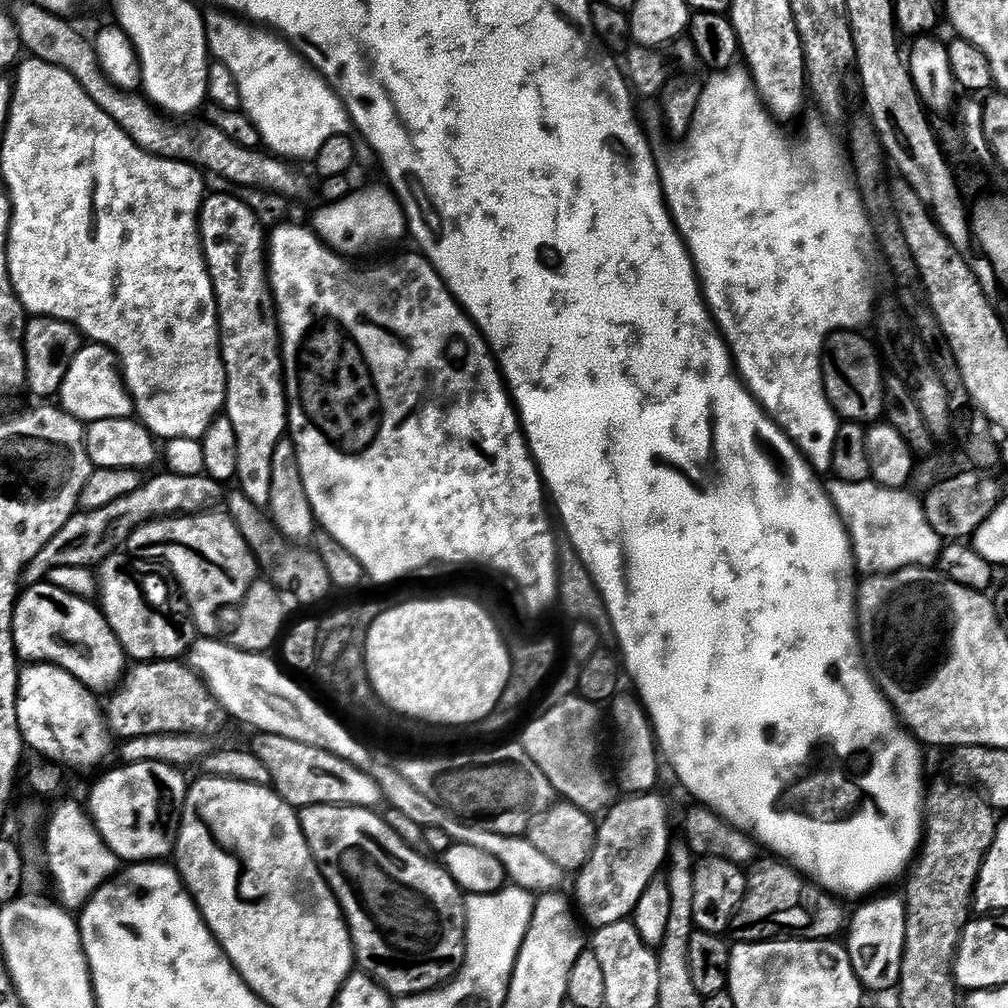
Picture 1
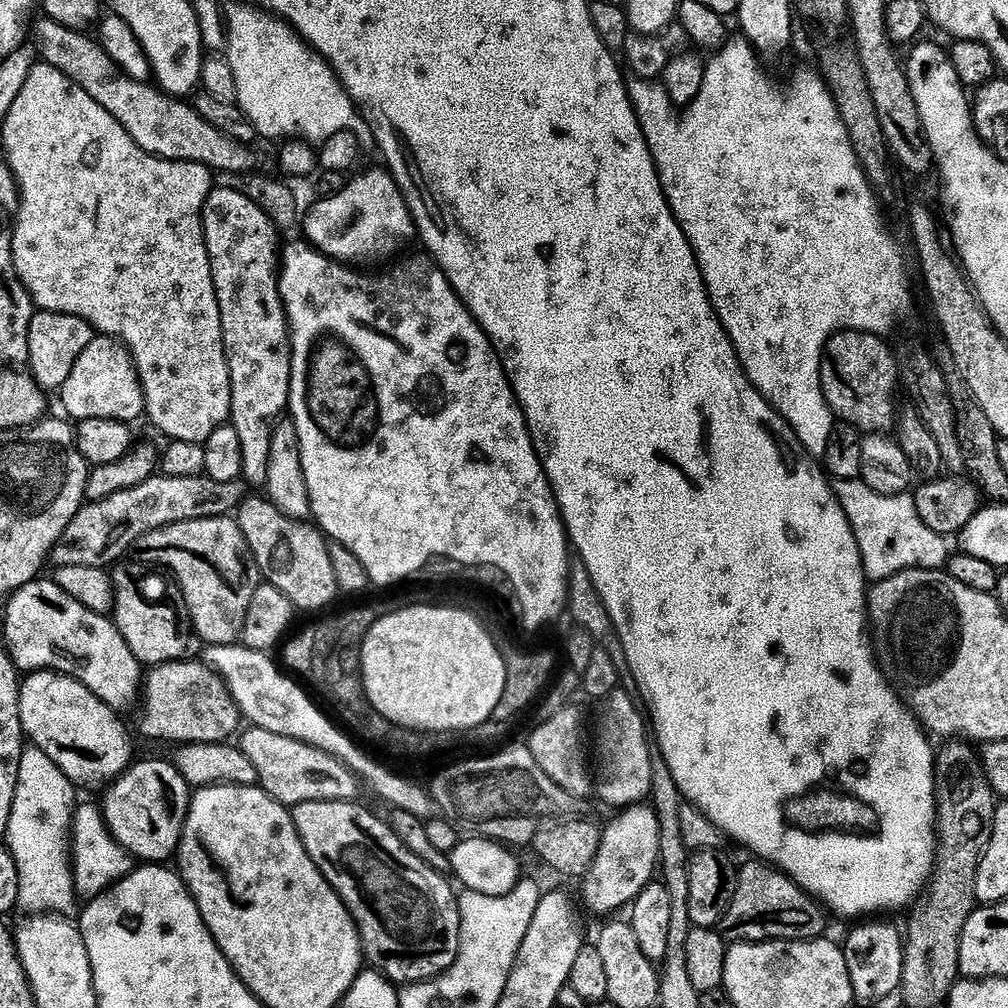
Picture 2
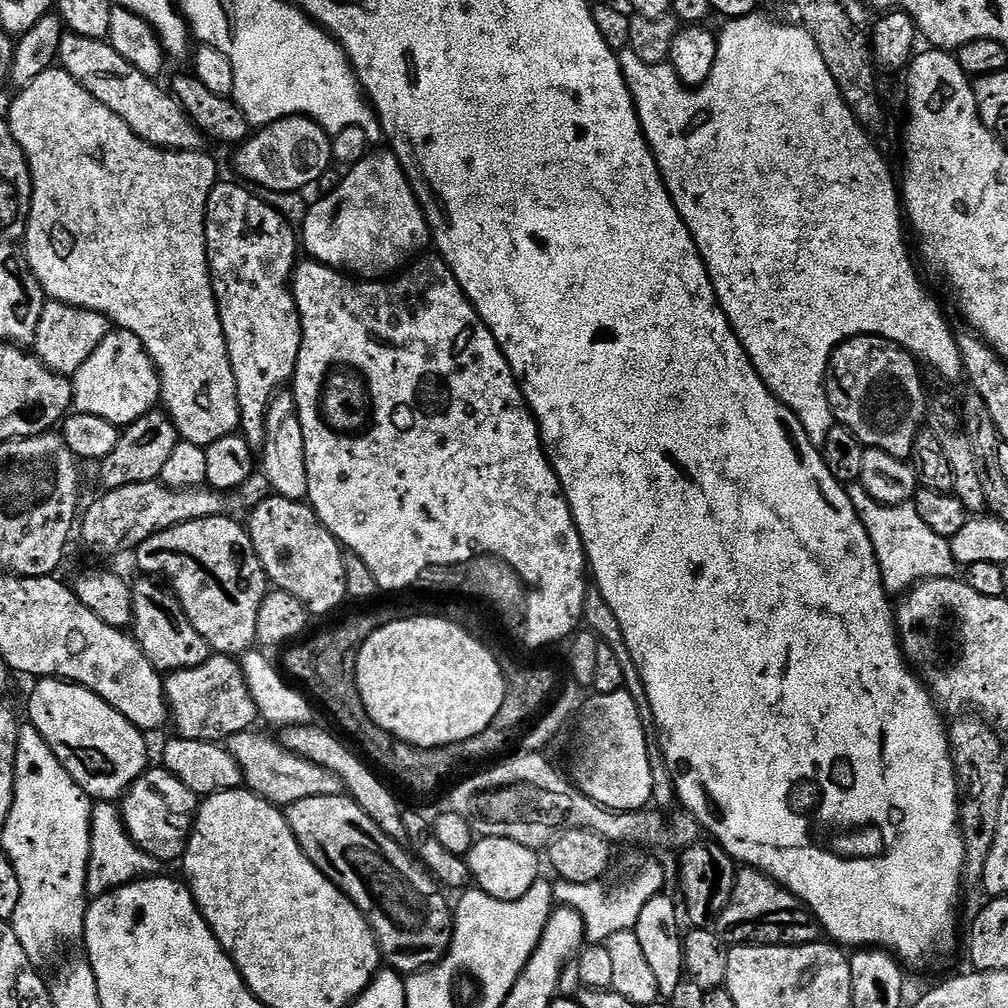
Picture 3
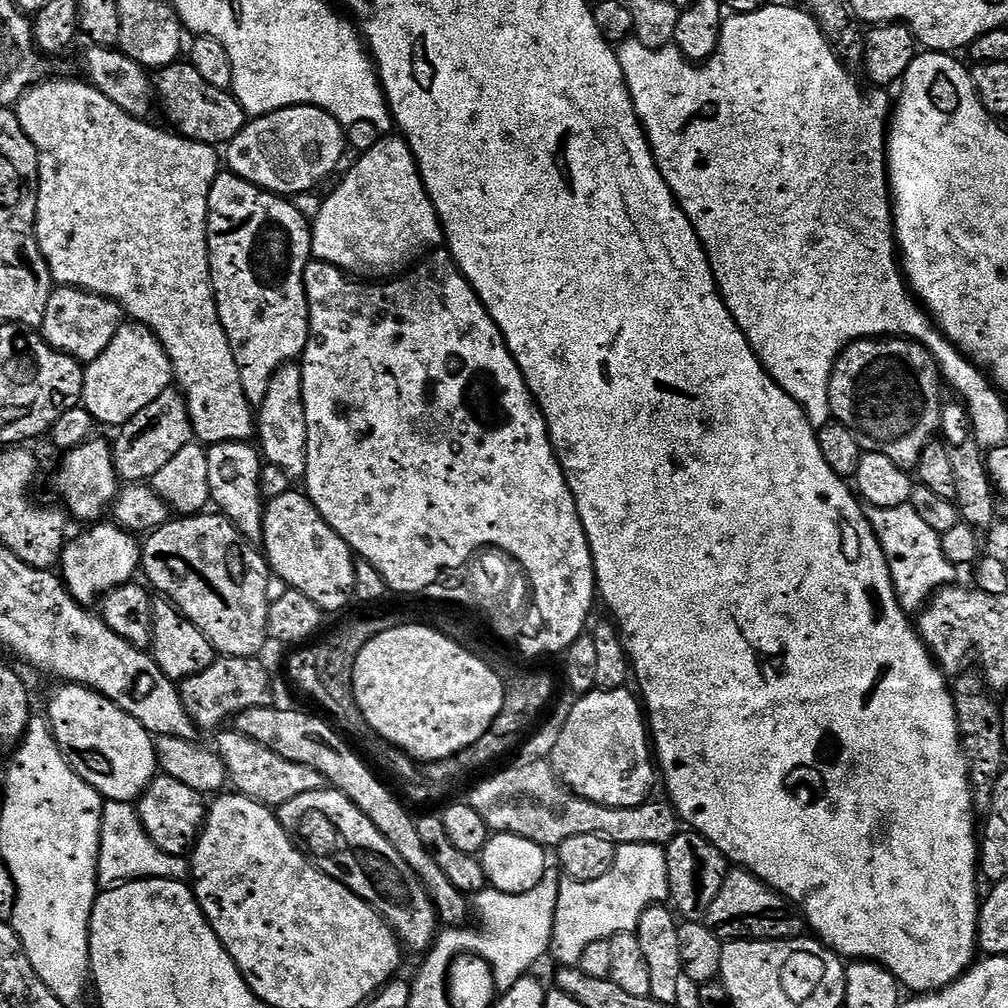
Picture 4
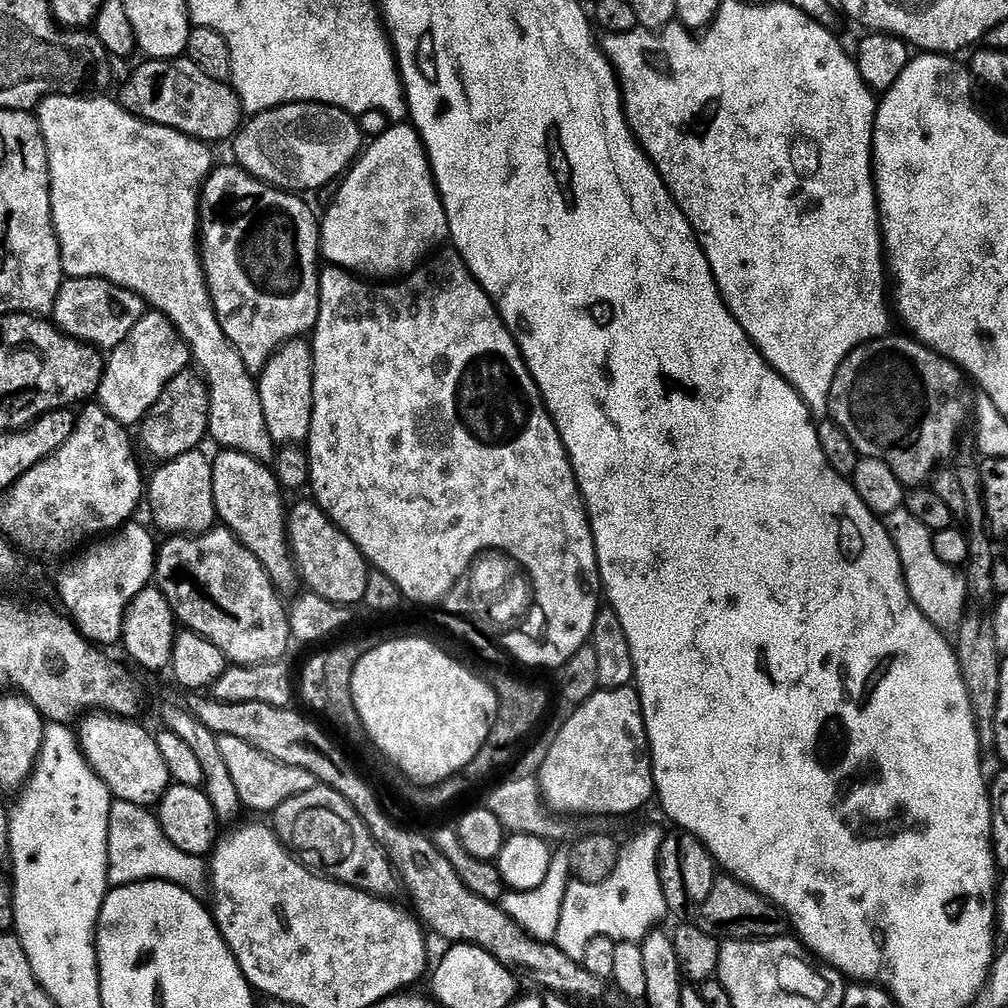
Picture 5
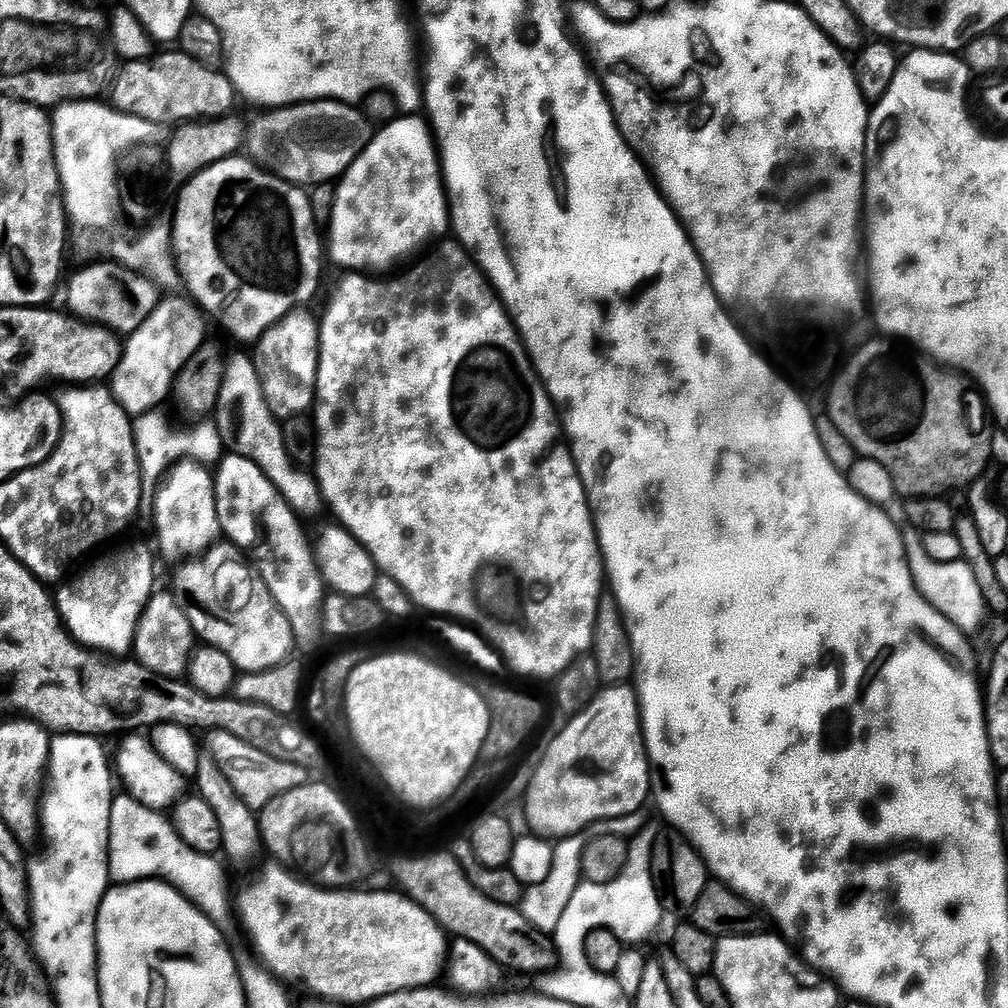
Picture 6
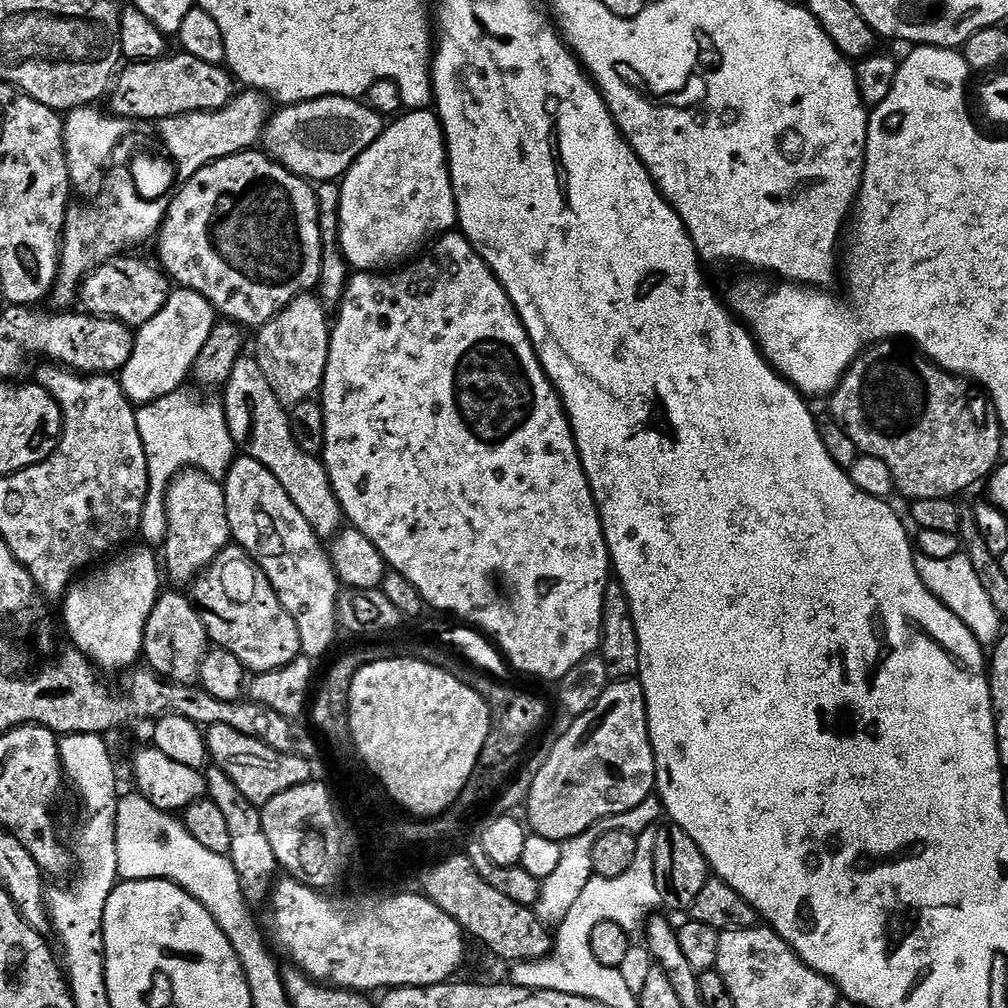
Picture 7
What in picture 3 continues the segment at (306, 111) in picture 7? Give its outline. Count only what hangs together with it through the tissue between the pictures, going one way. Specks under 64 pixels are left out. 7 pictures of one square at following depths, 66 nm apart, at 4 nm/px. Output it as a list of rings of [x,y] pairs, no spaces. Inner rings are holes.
[[[287,116],[264,128],[257,128],[243,144],[235,149],[236,168],[245,176],[243,179],[257,189],[269,188],[272,192],[300,192],[324,176],[324,171],[334,164],[332,155],[333,137],[322,126],[308,116]]]

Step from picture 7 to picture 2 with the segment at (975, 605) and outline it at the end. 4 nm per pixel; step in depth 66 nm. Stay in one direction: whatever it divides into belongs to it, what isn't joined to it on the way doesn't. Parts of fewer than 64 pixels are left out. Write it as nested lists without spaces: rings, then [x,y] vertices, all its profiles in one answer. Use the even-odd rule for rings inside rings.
[[[838,480],[832,484],[834,494],[846,510],[846,518],[854,530],[858,550],[862,554],[864,574],[869,581],[885,580],[911,568],[943,569],[950,559],[949,541],[934,534],[922,518],[918,518],[915,495],[880,496],[866,482],[859,480]]]

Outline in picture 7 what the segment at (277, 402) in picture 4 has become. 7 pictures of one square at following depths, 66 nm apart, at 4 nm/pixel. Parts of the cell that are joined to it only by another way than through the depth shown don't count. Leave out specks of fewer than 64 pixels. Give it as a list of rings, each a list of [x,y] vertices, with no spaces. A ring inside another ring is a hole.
[[[315,295],[298,296],[283,305],[280,313],[255,333],[254,359],[260,364],[266,382],[270,382],[270,390],[281,405],[311,401],[321,391],[328,365],[330,335],[330,320],[324,317],[324,311],[325,305]]]

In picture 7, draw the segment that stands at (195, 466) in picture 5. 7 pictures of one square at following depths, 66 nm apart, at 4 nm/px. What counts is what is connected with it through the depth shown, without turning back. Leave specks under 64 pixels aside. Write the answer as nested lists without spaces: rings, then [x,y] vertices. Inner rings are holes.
[[[188,470],[168,485],[164,509],[168,519],[168,537],[162,545],[162,564],[167,579],[169,576],[174,583],[188,586],[204,569],[216,563],[218,553],[229,547],[232,540],[224,506],[224,489],[211,476]]]

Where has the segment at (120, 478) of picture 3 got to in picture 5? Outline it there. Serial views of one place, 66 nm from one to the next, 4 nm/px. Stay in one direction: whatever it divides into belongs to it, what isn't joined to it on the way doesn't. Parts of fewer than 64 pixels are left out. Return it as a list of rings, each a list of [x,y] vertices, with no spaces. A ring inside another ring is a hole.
[[[187,368],[179,372],[166,386],[166,390],[162,390],[162,394],[158,398],[158,402],[154,402],[154,406],[145,414],[143,420],[138,425],[140,431],[140,440],[138,436],[138,444],[145,448],[150,455],[156,459],[156,462],[165,460],[173,460],[180,457],[186,452],[197,451],[202,445],[202,440],[206,440],[208,436],[209,426],[209,390],[207,381],[192,368]]]

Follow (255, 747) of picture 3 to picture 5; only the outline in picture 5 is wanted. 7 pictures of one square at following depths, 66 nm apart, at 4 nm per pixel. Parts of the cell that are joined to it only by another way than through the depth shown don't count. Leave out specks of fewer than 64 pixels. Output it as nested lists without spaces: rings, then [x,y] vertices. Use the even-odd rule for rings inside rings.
[[[222,736],[218,739],[218,750],[230,770],[230,778],[234,778],[234,786],[238,786],[238,798],[245,809],[252,812],[275,813],[282,802],[294,798],[298,794],[306,794],[306,790],[317,787],[314,774],[302,770],[298,766],[286,766],[266,754],[262,750],[254,750],[250,742],[241,742],[238,738]]]

